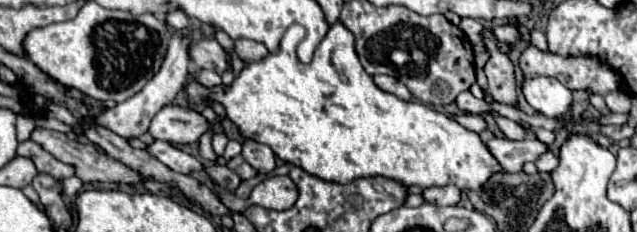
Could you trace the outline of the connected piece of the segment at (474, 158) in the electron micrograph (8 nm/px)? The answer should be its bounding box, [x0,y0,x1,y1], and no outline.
[186,21,500,193]

